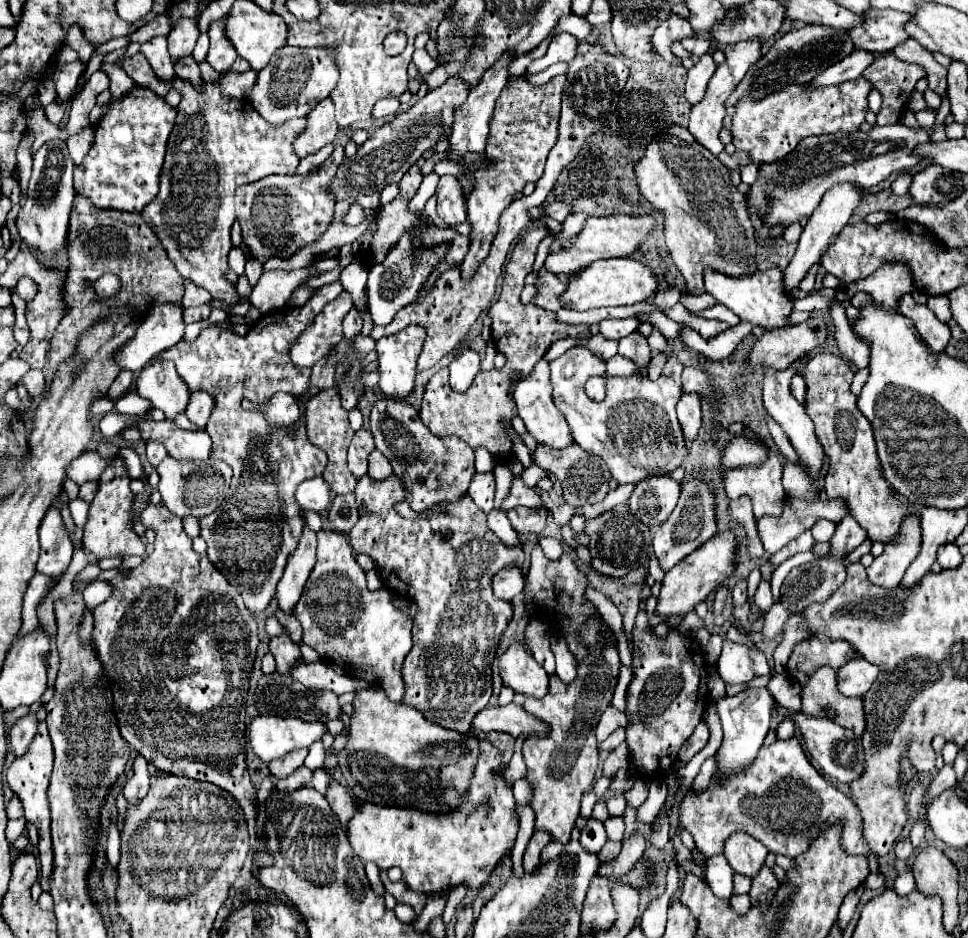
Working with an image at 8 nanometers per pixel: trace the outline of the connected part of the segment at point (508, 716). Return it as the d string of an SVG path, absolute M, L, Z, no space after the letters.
M507 704L507 706L495 706L495 708L485 708L475 716L475 726L473 732L507 732L513 738L529 738L539 736L545 738L551 728L547 722L527 714L523 706L517 704Z

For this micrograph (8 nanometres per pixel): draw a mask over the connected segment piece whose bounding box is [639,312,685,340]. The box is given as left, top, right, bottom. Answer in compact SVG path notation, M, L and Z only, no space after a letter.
M655 312L655 314L639 314L639 318L641 318L641 322L649 322L649 324L653 324L653 326L657 326L657 328L661 330L661 334L663 334L665 338L671 338L671 340L677 340L679 334L681 334L681 330L685 328L685 324L673 322L673 320L669 320L669 318L667 318L665 314L661 314L661 312Z

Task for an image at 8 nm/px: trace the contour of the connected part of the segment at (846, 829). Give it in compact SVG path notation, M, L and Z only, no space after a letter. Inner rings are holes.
M797 738L763 746L759 758L755 758L735 782L727 782L727 786L715 788L709 784L701 794L687 792L681 804L681 824L693 836L697 848L705 850L707 858L723 854L725 840L731 834L747 832L763 842L771 854L783 854L793 860L803 854L823 830L835 824L843 828L841 846L845 854L869 854L869 846L863 838L863 818L857 806L809 764Z

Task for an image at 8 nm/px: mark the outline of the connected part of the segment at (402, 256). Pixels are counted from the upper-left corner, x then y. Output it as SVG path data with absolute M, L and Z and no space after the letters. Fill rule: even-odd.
M407 236L403 238L403 242L399 242L397 250L393 250L389 258L385 258L385 262L369 270L369 280L367 280L369 310L371 310L371 320L377 326L387 326L403 306L415 300L419 286L423 284L423 278L427 278L427 274L431 274L431 270L439 264L439 258L443 258L445 246L437 246L435 250L429 250L427 254L417 252L417 258L411 258L411 250L413 250L413 240L411 236Z

